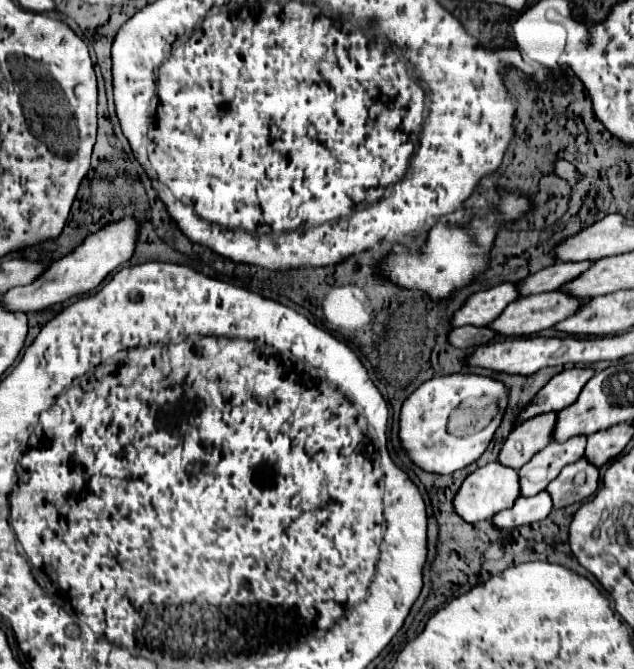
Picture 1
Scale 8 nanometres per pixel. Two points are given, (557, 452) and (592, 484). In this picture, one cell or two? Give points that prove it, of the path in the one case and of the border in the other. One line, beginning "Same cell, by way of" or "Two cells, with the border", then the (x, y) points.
Two cells, with the border (546, 490), (550, 481), (556, 479), (566, 465), (571, 465), (584, 457)

